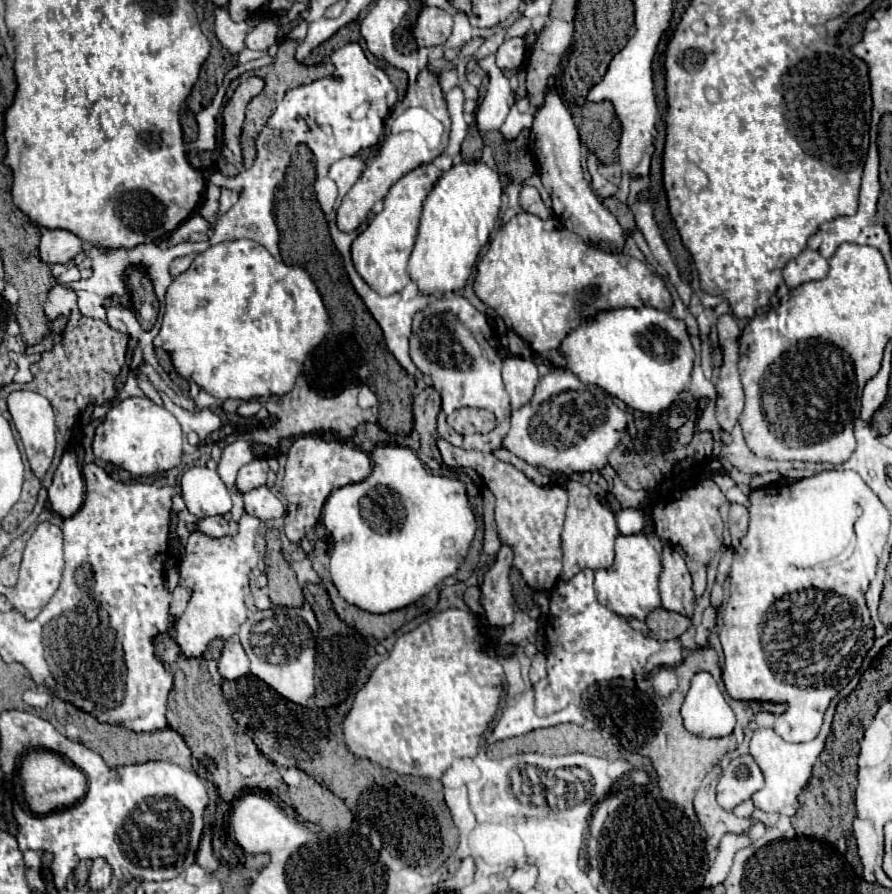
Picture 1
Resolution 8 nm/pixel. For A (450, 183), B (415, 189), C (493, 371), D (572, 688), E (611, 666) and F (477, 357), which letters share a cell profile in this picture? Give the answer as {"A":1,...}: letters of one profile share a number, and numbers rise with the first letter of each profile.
{"A":1,"B":2,"C":3,"D":4,"E":4,"F":3}

